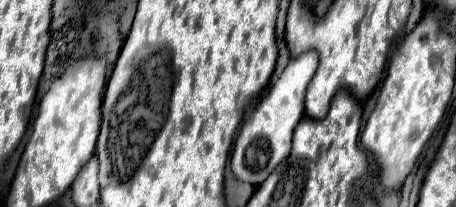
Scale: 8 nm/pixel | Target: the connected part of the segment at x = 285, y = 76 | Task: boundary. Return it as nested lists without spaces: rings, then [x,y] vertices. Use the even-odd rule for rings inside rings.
[[[308,50],[308,52],[300,54],[298,58],[292,58],[288,62],[286,70],[282,72],[282,76],[278,78],[278,82],[266,92],[266,96],[258,102],[258,106],[244,118],[244,124],[242,124],[242,128],[238,132],[236,142],[234,142],[232,160],[230,160],[230,168],[232,168],[234,176],[238,180],[250,182],[250,184],[258,186],[290,154],[290,148],[292,148],[292,132],[294,132],[296,124],[302,120],[302,116],[304,116],[304,94],[306,94],[306,86],[312,80],[316,68],[318,68],[318,52],[316,50]],[[260,138],[270,144],[270,160],[268,160],[266,168],[262,168],[260,172],[252,172],[246,166],[246,162],[244,162],[244,152],[246,152],[246,148],[254,140],[260,140]]]

